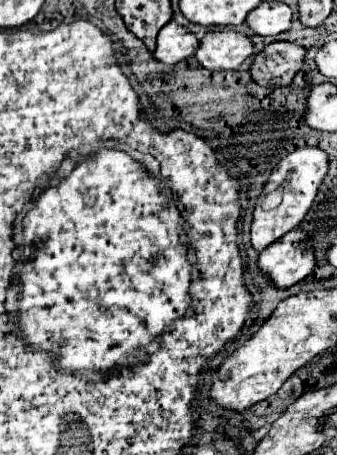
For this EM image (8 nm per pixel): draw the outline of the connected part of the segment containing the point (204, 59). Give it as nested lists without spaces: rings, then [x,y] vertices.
[[[212,30],[200,40],[198,62],[208,70],[236,70],[252,56],[254,44],[236,30]]]

